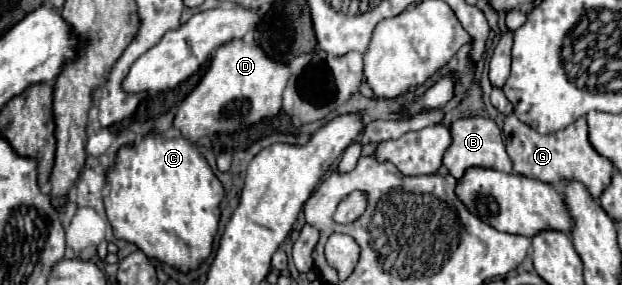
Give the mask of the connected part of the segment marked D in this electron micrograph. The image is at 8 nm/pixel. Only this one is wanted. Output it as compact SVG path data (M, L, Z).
M231 40L217 48L209 72L181 102L173 126L179 128L185 138L197 142L203 136L235 132L267 116L277 116L289 74L289 64L269 58L257 42Z

